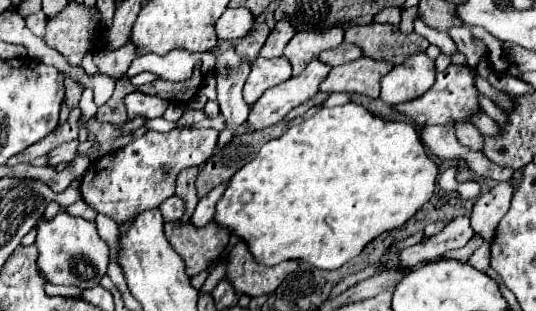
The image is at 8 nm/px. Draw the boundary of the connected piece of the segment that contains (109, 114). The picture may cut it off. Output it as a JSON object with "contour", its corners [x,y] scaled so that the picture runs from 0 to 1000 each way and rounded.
{"contour":[[[218,254],[215,299],[207,305],[207,318],[196,338],[185,344],[181,383],[203,389],[203,395],[215,395],[215,402],[226,402],[226,395],[237,389],[237,363],[233,363],[233,338],[229,338],[229,254]]]}

